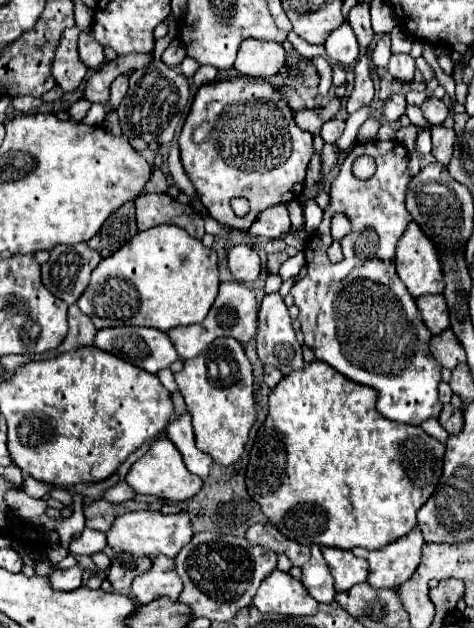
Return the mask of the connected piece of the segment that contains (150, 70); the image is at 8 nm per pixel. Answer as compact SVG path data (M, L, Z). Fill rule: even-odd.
M169 35L157 39L157 47L153 51L153 61L147 67L131 73L129 91L123 97L121 105L117 107L123 135L129 139L141 137L147 143L157 141L157 143L167 145L173 141L175 131L185 115L185 105L189 101L189 81L187 81L187 77L177 73L173 67L169 67L161 61L161 53L169 43L171 43Z

